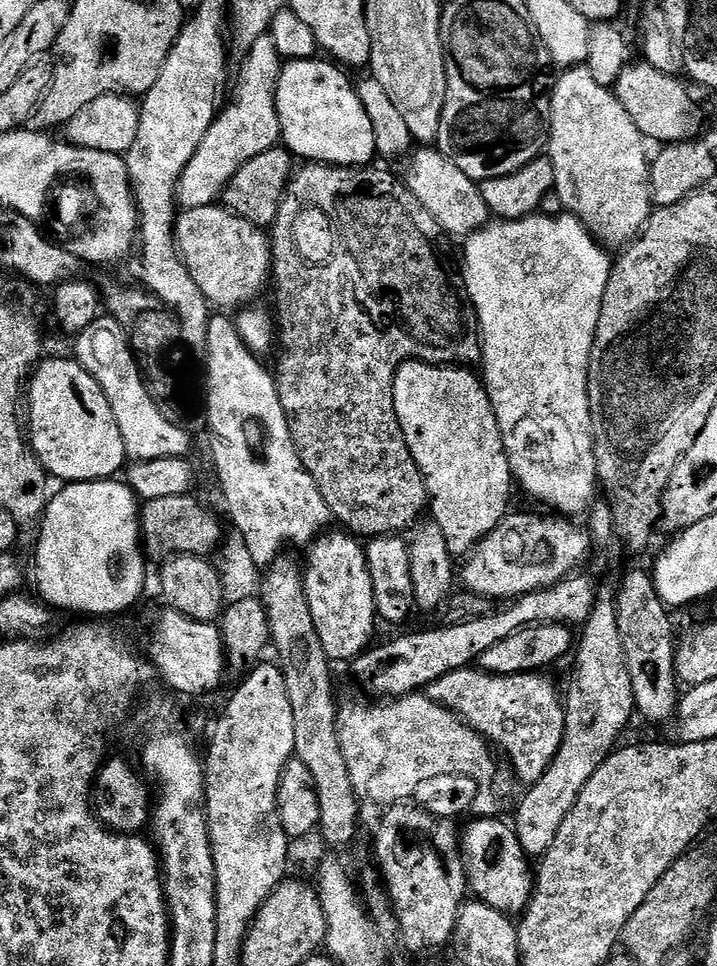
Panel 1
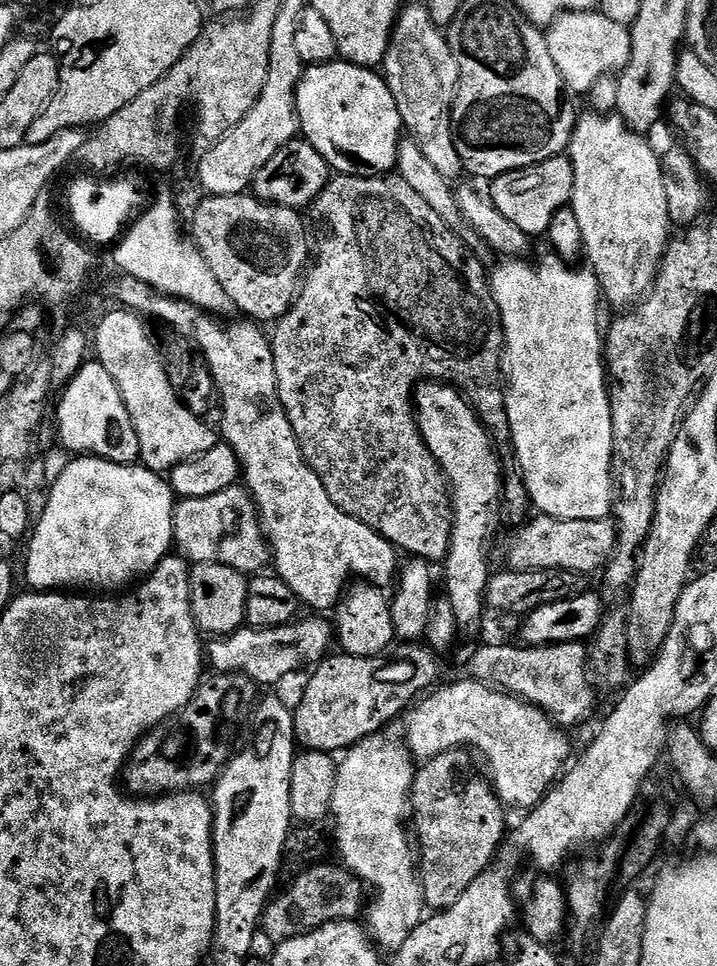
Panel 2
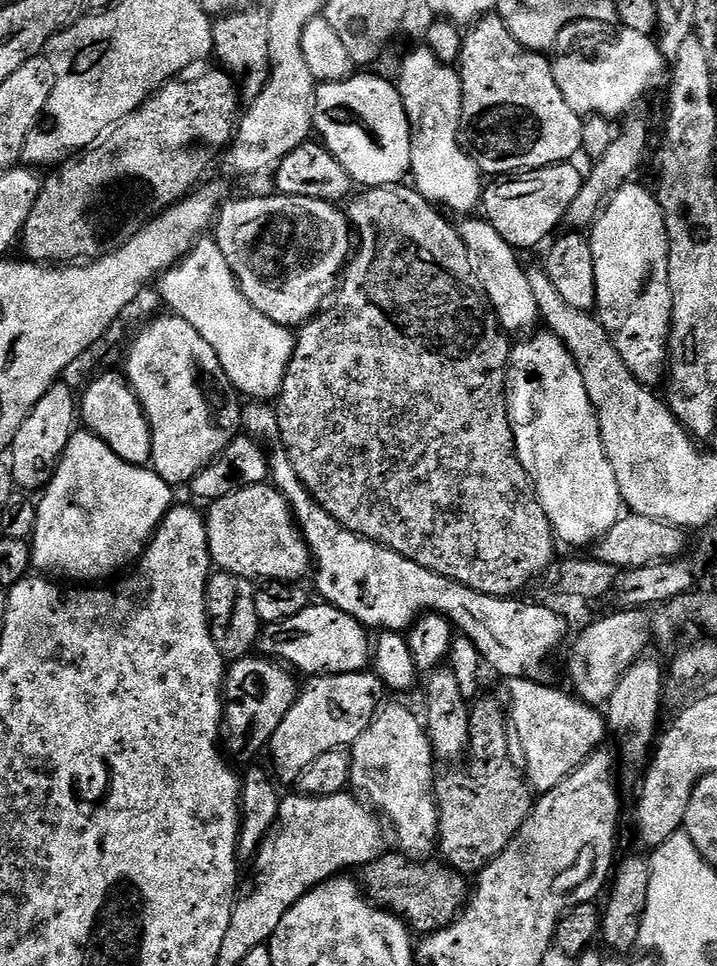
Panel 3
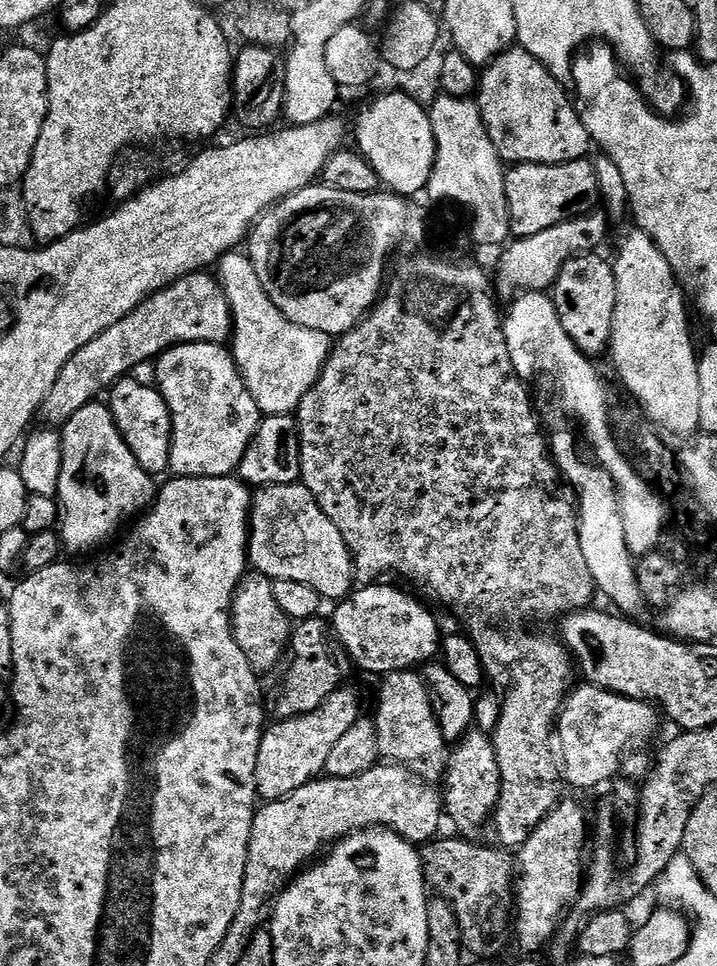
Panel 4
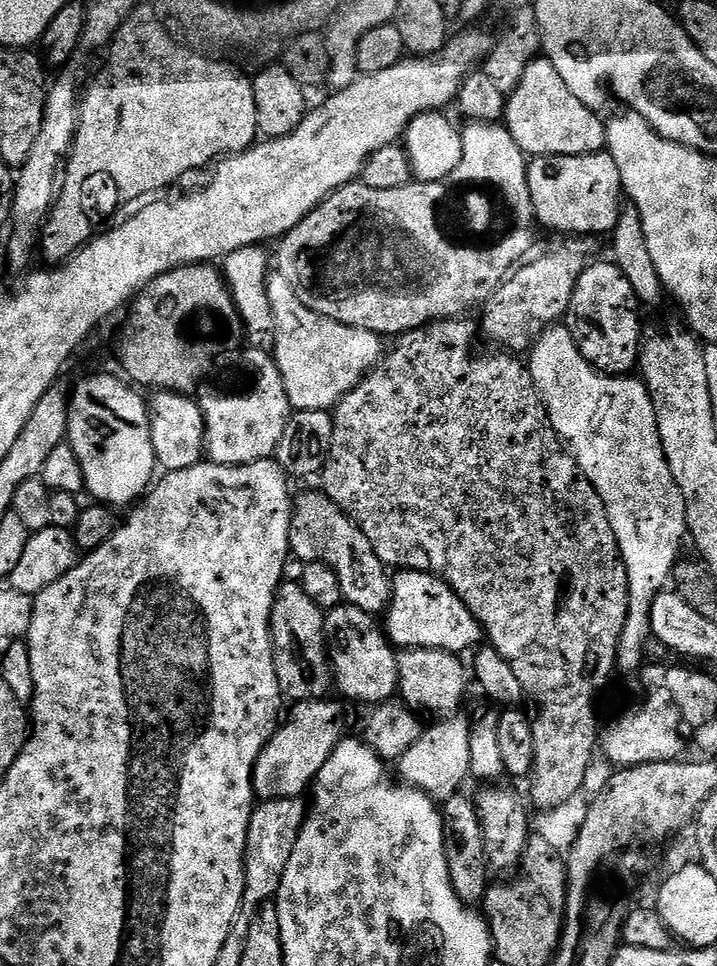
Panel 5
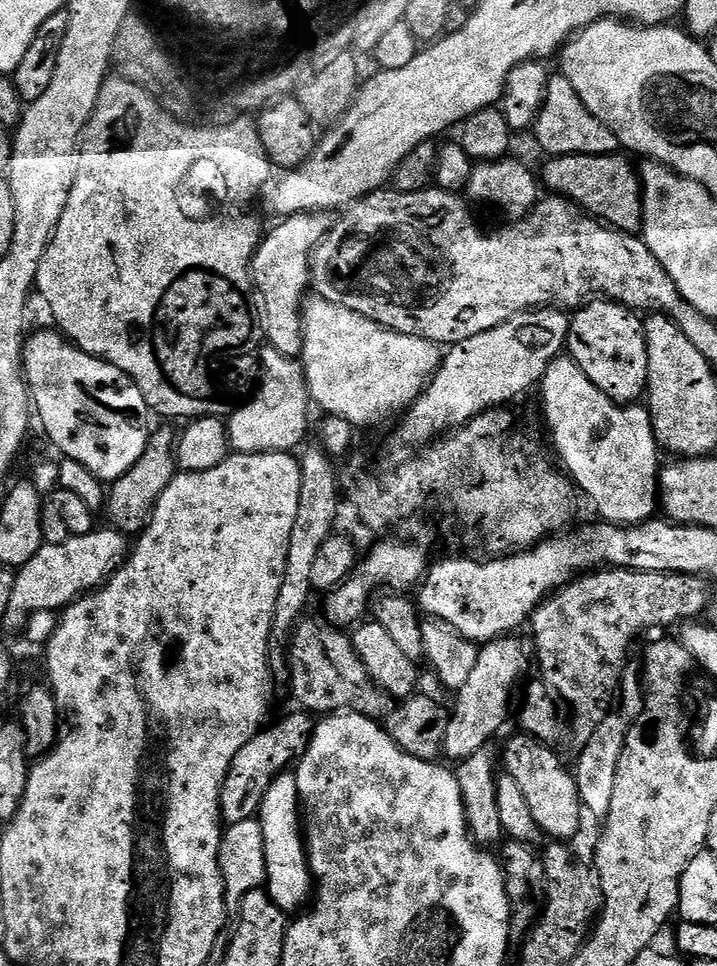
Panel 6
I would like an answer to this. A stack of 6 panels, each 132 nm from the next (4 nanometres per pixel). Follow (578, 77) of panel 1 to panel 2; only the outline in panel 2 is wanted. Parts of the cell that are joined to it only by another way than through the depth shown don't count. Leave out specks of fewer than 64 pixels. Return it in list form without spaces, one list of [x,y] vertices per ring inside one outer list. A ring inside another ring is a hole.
[[[586,112],[586,115],[583,113],[573,125],[572,134],[569,137],[569,143],[566,149],[573,170],[573,186],[569,207],[576,216],[582,234],[582,254],[584,260],[587,260],[589,263],[587,265],[591,268],[591,271],[594,272],[596,281],[600,283],[600,289],[605,301],[607,303],[609,301],[614,306],[622,306],[621,308],[629,307],[632,303],[635,303],[637,299],[644,293],[647,293],[648,289],[652,287],[656,273],[659,271],[660,262],[664,257],[664,252],[670,243],[668,228],[670,229],[672,223],[669,218],[669,207],[667,205],[661,159],[645,140],[647,139],[643,135],[633,132],[623,120],[615,115]]]

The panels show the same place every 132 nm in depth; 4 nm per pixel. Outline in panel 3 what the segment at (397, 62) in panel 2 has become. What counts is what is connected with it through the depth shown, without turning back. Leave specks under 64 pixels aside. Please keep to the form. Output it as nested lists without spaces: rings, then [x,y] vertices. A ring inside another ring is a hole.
[[[420,46],[417,52],[412,52],[405,58],[404,65],[400,68],[398,87],[404,104],[418,121],[411,170],[411,175],[416,176],[416,191],[422,193],[433,204],[445,209],[453,208],[456,212],[464,212],[460,214],[475,213],[472,211],[479,204],[481,207],[482,197],[486,192],[485,177],[482,175],[480,164],[475,159],[471,160],[460,145],[465,91],[459,71],[453,65],[443,64],[427,46]]]

